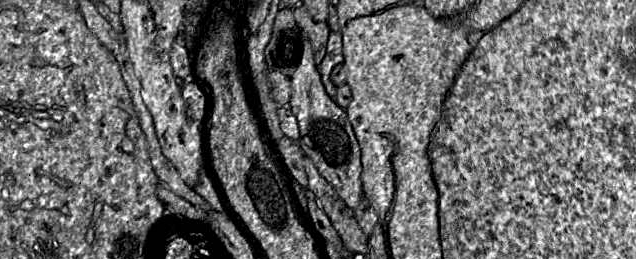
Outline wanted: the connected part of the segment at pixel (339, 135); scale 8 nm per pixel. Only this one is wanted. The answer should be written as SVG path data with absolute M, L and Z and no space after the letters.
M297 27L297 34L298 38L303 43L303 53L298 68L289 77L291 80L292 92L288 103L298 123L299 138L297 142L303 154L312 160L319 173L335 188L345 203L351 209L355 210L364 196L361 149L348 119L346 110L331 99L325 90L317 66L314 63L312 45L309 39L299 27Z

